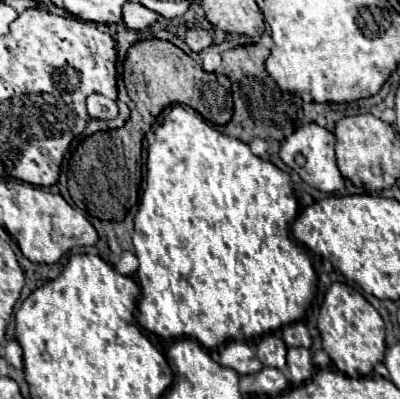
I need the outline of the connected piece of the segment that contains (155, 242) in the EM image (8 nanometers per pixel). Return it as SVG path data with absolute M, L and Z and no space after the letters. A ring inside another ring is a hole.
M179 104L171 106L163 112L163 122L155 130L155 142L149 146L149 158L147 158L147 188L141 196L139 212L135 216L135 232L133 232L133 246L135 256L139 260L137 280L143 292L143 298L139 302L139 326L159 334L159 336L195 336L205 348L217 348L225 340L239 340L239 342L251 342L257 336L277 332L281 326L297 322L303 318L315 296L317 288L317 276L309 256L303 252L303 248L291 238L291 224L293 218L297 218L299 206L297 198L291 186L291 178L287 172L279 170L267 160L261 160L253 156L249 146L237 138L229 138L221 132L217 132L201 114L187 110Z

